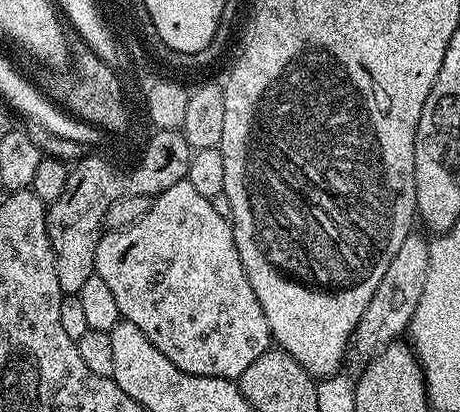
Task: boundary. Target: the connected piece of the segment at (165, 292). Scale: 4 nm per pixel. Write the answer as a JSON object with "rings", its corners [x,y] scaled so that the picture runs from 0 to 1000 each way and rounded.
{"rings":[[[402,437],[383,442],[383,451],[365,451],[346,476],[333,478],[322,519],[276,553],[250,553],[246,558],[224,561],[222,575],[213,583],[209,597],[209,636],[204,638],[209,667],[226,675],[228,689],[243,704],[243,716],[252,721],[252,743],[261,743],[261,762],[267,777],[289,782],[298,796],[374,879],[374,888],[391,888],[409,908],[435,908],[443,917],[487,917],[489,922],[515,925],[520,913],[565,869],[565,859],[585,854],[591,842],[591,818],[583,772],[574,772],[574,752],[565,752],[565,733],[557,733],[557,714],[539,684],[539,665],[530,665],[530,646],[522,636],[522,617],[513,607],[509,585],[509,556],[500,551],[500,536],[493,527],[470,519],[465,488],[443,481],[443,471],[430,464]]]}

